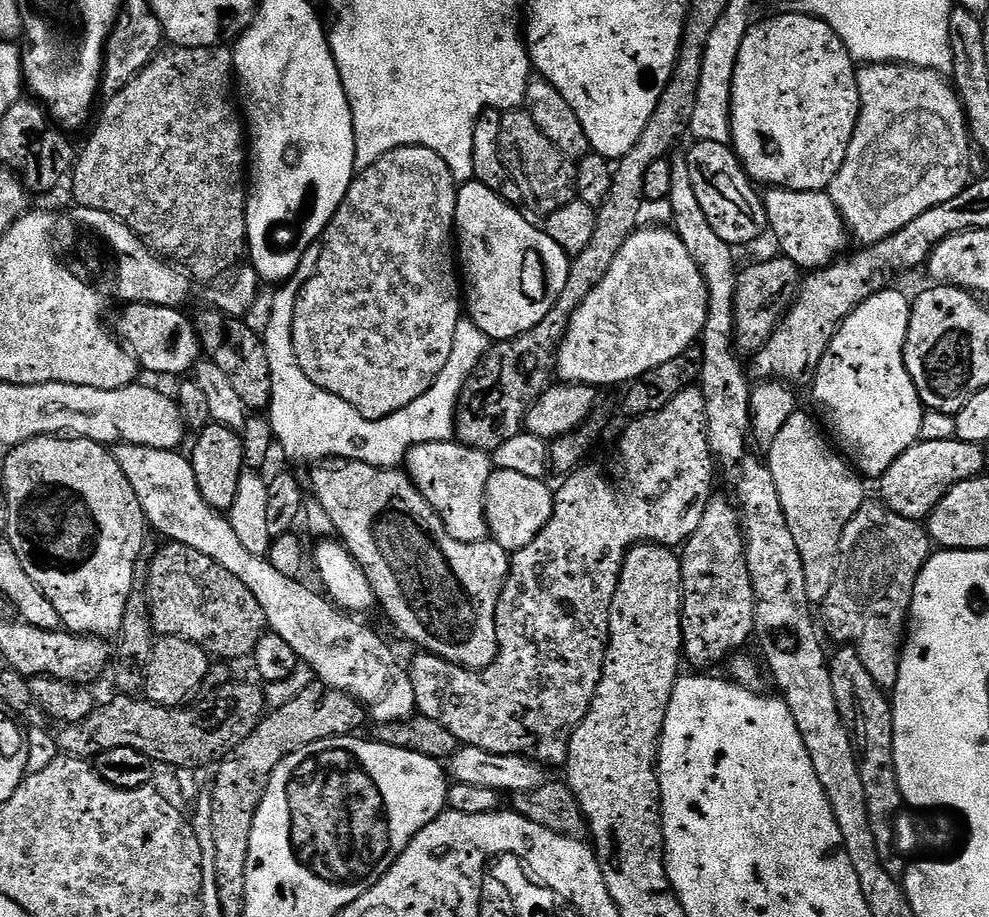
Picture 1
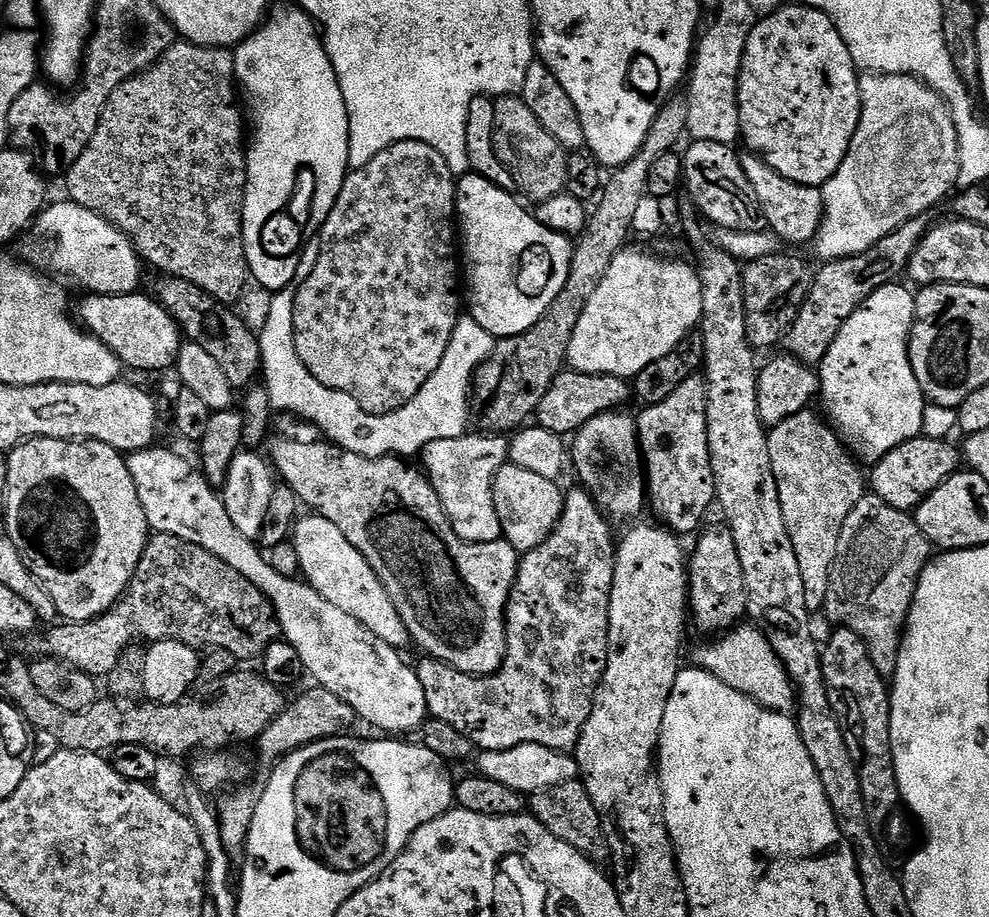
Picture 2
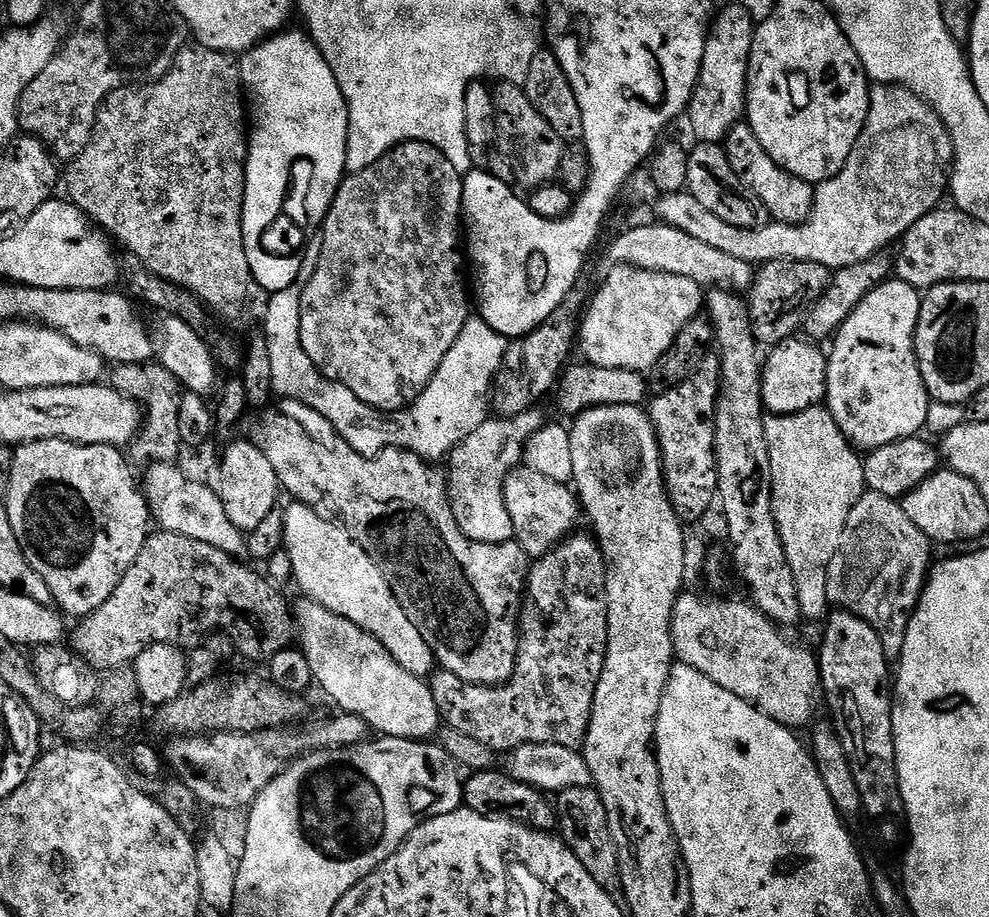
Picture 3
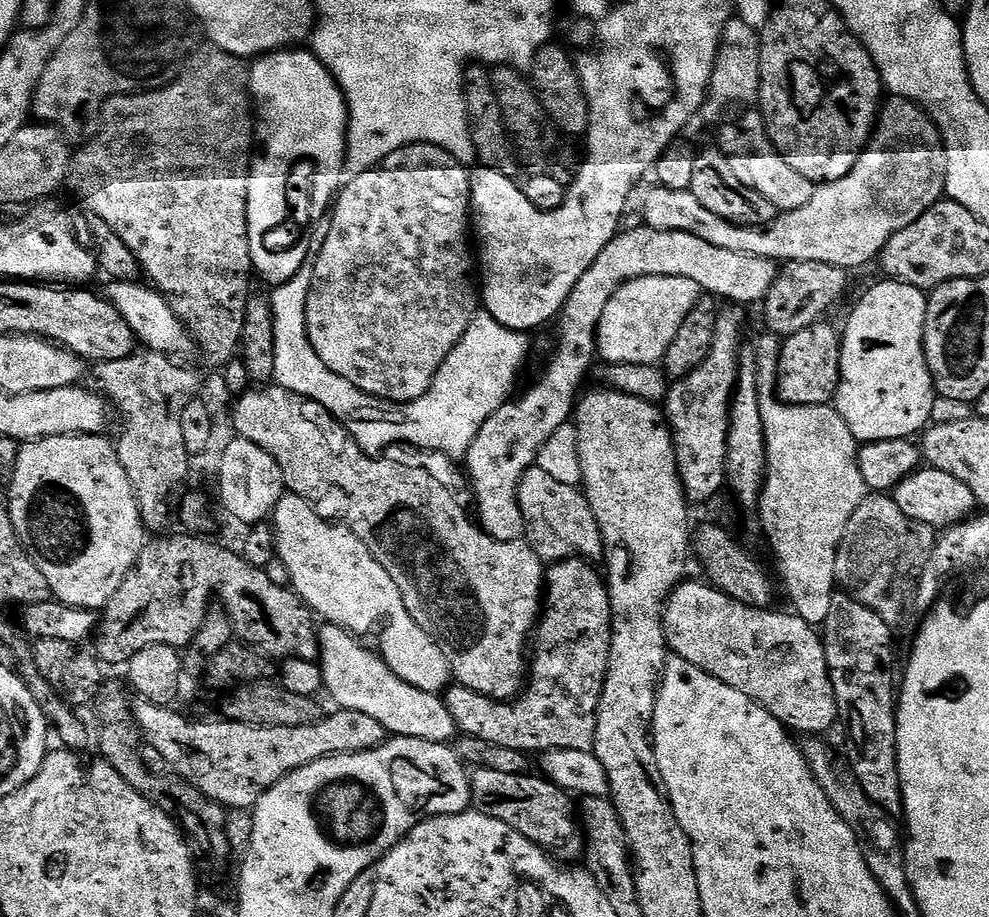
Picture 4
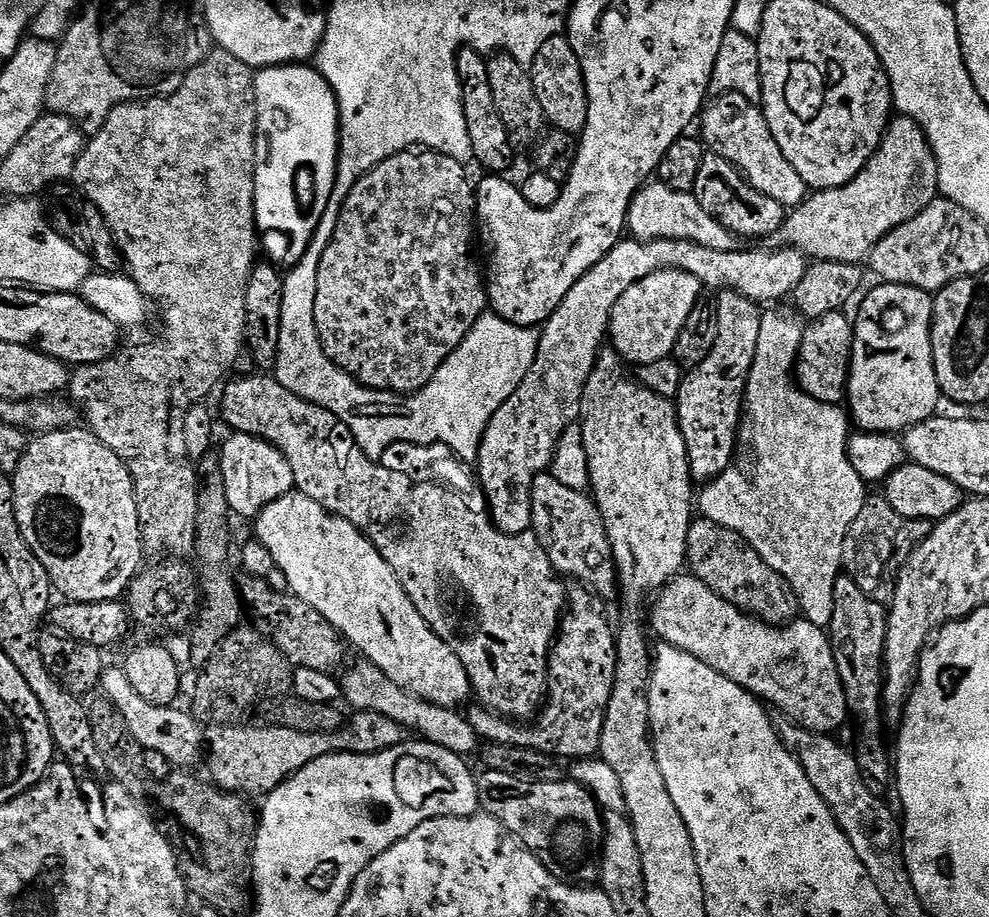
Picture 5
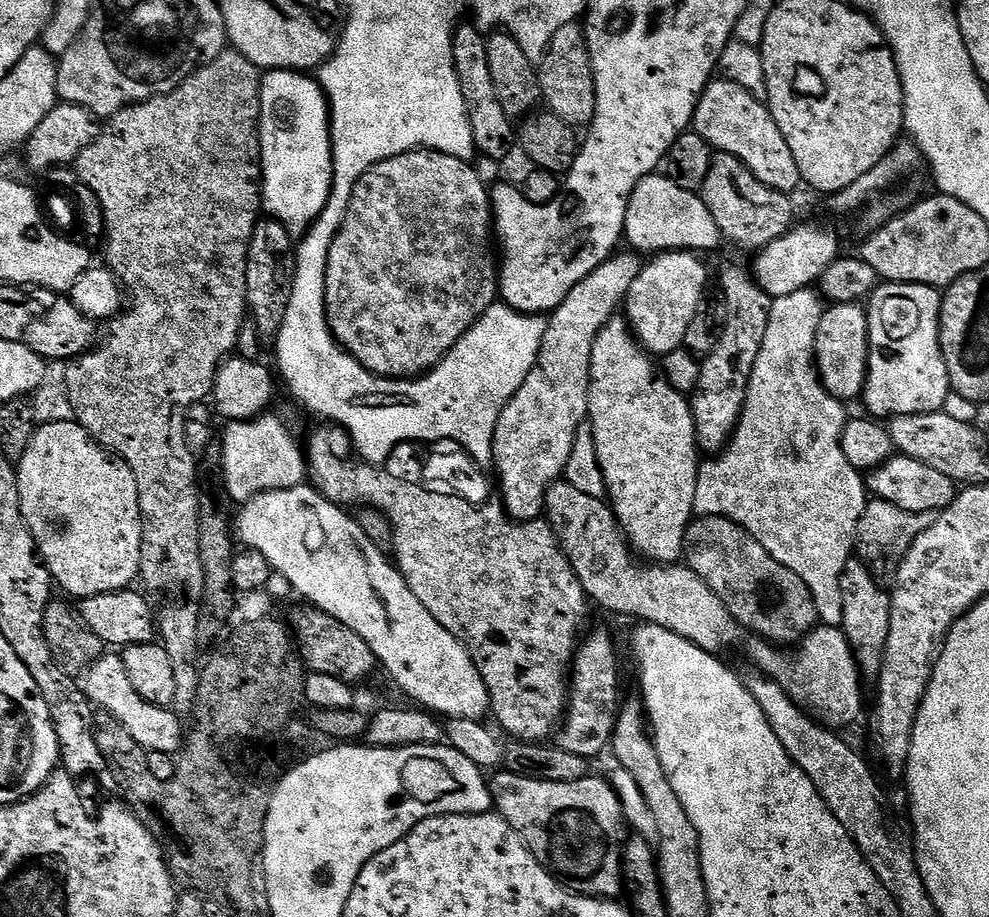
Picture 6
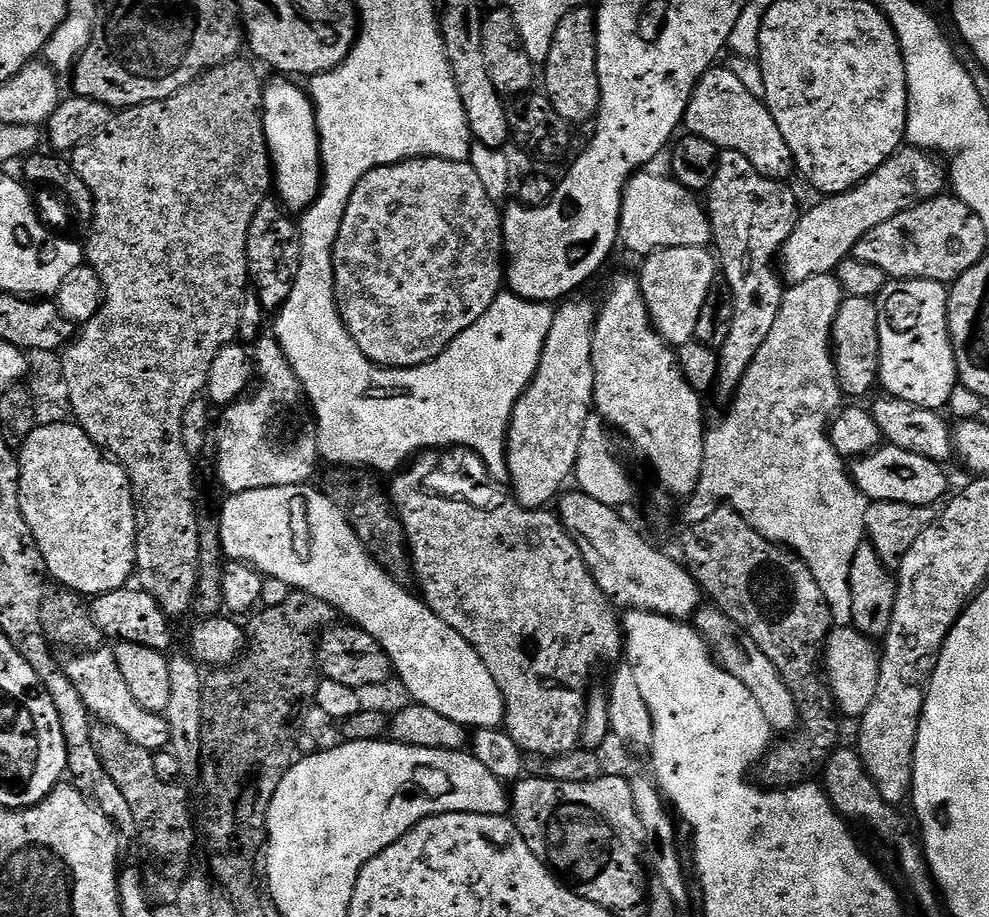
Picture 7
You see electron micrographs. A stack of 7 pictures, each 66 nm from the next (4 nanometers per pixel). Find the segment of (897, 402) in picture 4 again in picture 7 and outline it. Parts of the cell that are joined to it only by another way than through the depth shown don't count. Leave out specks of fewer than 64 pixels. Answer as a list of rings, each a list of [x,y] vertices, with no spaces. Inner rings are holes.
[[[892,280],[875,297],[880,343],[879,387],[895,400],[944,410],[956,388],[956,359],[948,333],[948,288],[933,280]]]

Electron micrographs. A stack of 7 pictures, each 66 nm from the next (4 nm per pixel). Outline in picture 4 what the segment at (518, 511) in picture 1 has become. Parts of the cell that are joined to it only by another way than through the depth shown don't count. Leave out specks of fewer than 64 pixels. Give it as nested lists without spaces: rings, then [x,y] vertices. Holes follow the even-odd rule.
[[[533,466],[522,474],[518,486],[518,502],[522,506],[527,543],[531,544],[541,560],[555,562],[579,557],[589,562],[603,561],[604,539],[598,518],[594,518],[594,510],[590,510],[590,502],[580,488],[566,486],[550,478],[546,470]]]

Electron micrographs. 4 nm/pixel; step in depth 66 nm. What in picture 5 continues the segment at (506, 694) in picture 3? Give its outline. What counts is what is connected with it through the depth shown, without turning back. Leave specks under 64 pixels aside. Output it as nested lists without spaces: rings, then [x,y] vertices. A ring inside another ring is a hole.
[[[583,586],[569,591],[566,596],[566,611],[560,622],[559,633],[552,645],[552,654],[548,657],[548,695],[534,722],[525,726],[513,722],[483,706],[467,709],[466,715],[470,726],[474,726],[481,741],[490,744],[513,744],[523,748],[537,748],[549,752],[552,756],[568,762],[587,760],[595,757],[602,742],[602,726],[606,722],[606,710],[610,706],[610,694],[616,681],[616,633],[614,624],[608,621],[608,612],[604,609],[605,601],[595,592]]]

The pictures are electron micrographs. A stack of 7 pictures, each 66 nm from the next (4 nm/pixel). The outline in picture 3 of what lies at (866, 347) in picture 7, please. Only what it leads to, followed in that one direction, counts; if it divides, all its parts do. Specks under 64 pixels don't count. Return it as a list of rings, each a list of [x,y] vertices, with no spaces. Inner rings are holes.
[[[807,338],[783,340],[767,353],[762,374],[765,413],[789,416],[823,405],[828,394],[828,357],[825,349]]]

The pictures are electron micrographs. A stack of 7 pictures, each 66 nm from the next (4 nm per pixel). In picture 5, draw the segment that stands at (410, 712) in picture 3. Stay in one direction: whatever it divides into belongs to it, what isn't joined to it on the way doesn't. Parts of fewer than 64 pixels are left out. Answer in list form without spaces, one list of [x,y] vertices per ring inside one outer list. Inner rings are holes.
[[[359,662],[342,676],[342,696],[349,700],[353,709],[361,712],[373,712],[374,714],[386,714],[386,718],[394,718],[404,728],[415,730],[430,744],[437,744],[454,754],[468,758],[471,752],[481,747],[482,741],[477,736],[474,726],[470,726],[467,715],[461,714],[456,708],[443,708],[437,704],[427,702],[412,692],[399,688],[378,666],[367,662]]]

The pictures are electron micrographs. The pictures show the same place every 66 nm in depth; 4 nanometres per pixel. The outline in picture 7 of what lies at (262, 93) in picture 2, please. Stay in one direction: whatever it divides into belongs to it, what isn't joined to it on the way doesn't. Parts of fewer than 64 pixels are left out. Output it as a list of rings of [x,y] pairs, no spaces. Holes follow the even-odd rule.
[[[276,78],[273,84],[264,84],[264,133],[268,154],[272,158],[274,192],[285,209],[292,214],[303,213],[318,198],[322,169],[320,166],[320,132],[316,129],[316,109],[305,89],[288,78]]]

